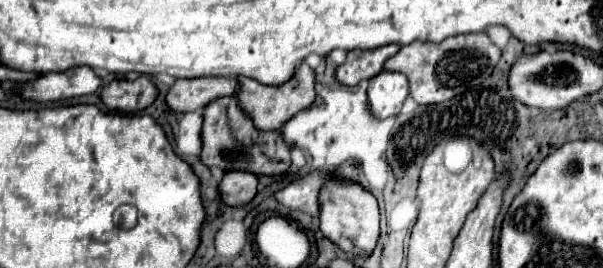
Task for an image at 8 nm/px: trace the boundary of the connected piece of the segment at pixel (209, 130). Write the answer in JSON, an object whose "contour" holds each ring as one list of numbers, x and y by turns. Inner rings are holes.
{"contour":[[228,96,218,98,218,100,210,102,204,108,204,130,202,130,202,152,200,152,202,164,206,164,206,166,218,166,222,170,242,170,242,172,252,172,252,174,282,174,282,172,288,170,290,162,284,164,284,162,278,162,278,160,270,160,264,154,260,154,256,148,240,146,232,138,230,128,228,128,228,122,232,118,234,120,246,120,244,112,238,108,238,102,232,100,232,98,228,98]]}

